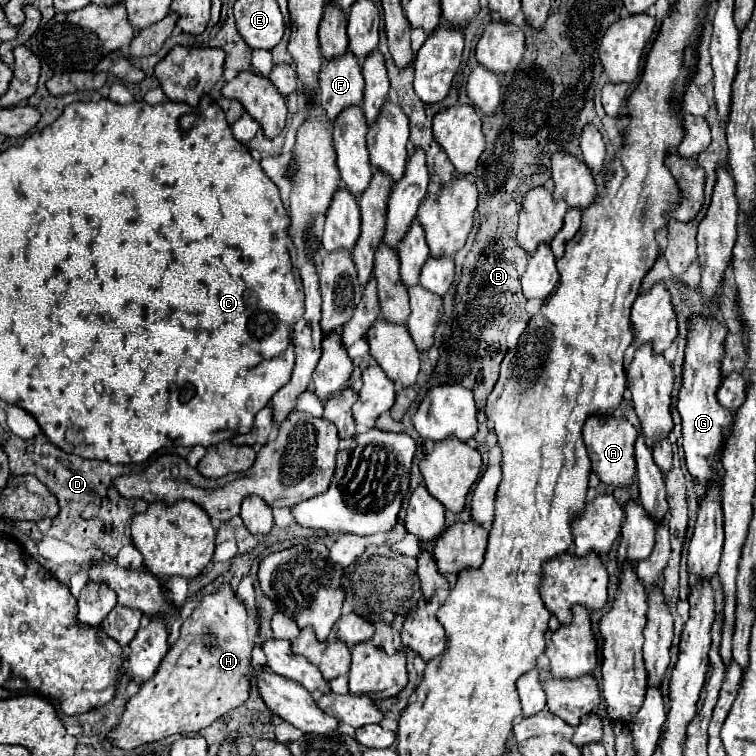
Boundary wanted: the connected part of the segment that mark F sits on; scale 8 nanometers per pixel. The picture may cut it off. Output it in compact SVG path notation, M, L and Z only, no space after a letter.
M350 52L324 60L320 68L320 106L334 120L346 106L358 106L364 96L362 68Z

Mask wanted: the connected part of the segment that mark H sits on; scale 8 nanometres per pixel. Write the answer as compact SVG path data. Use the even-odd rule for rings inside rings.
M222 584L216 592L200 600L184 620L180 636L170 650L166 620L152 616L148 626L142 626L130 642L132 656L128 660L130 676L148 682L128 700L122 722L108 734L112 744L132 750L172 734L198 732L246 702L250 694L250 660L258 628L258 618L248 614L246 604L236 598L230 584Z

